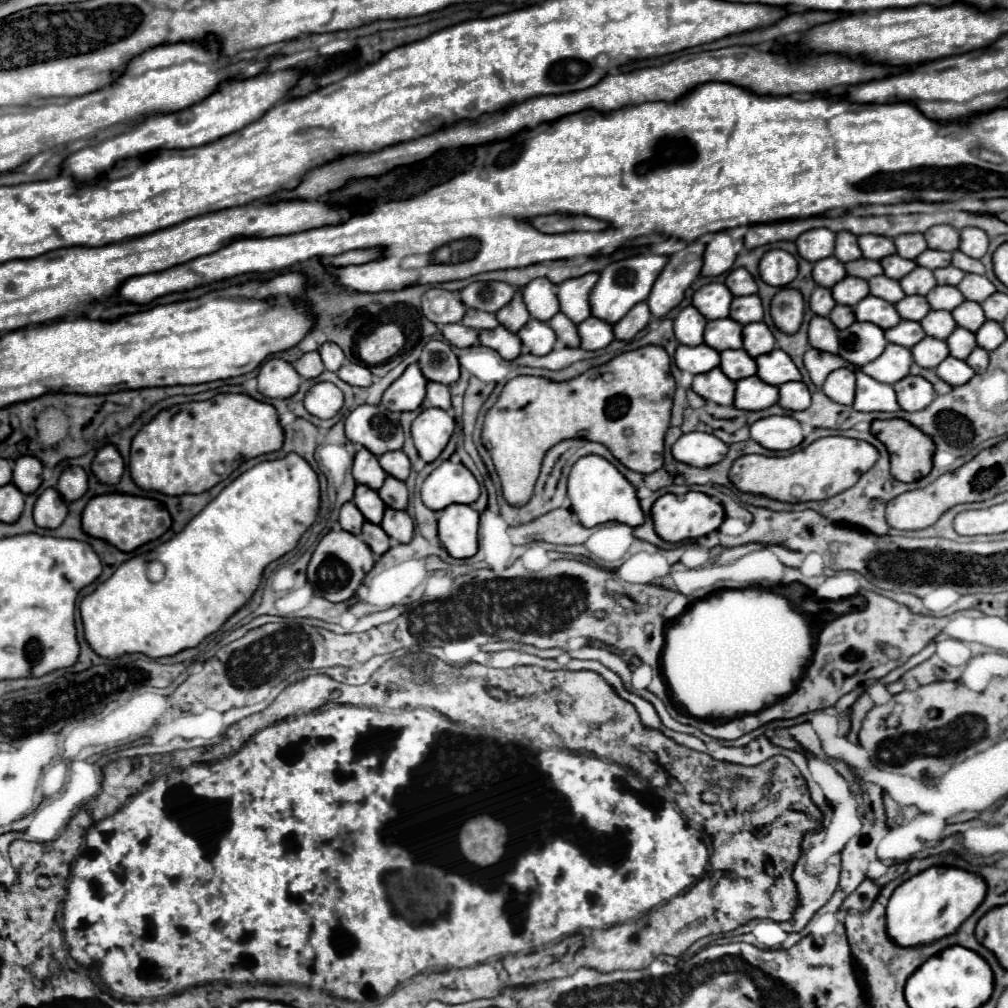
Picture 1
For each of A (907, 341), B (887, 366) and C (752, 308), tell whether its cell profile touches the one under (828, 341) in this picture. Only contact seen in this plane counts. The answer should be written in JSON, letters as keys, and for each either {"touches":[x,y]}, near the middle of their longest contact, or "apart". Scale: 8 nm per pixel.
{"A":"apart","B":"apart","C":"apart"}

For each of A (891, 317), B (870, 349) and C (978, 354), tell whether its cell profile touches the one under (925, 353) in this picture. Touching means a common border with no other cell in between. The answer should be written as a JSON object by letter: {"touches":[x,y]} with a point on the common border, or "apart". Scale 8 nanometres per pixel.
{"A":"apart","B":"apart","C":"apart"}

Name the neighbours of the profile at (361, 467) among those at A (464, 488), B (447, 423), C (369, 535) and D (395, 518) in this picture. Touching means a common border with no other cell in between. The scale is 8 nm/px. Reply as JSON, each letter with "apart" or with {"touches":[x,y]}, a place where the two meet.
{"A":"apart","B":"apart","C":"apart","D":"apart"}

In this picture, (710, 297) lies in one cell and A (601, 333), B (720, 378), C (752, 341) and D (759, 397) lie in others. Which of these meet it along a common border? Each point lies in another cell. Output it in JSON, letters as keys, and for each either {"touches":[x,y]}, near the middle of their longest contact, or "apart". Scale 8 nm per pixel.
{"A":"apart","B":"apart","C":"apart","D":"apart"}

